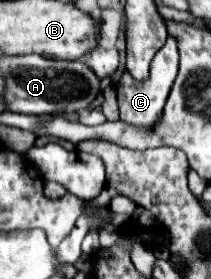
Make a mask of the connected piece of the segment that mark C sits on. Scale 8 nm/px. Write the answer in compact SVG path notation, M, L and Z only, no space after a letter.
M168 38L168 42L154 56L154 60L150 64L150 76L146 80L138 82L130 76L128 70L124 70L124 74L116 86L118 104L120 104L120 120L126 124L134 124L134 126L152 126L154 122L158 122L162 116L168 92L172 88L172 82L176 78L176 70L178 70L178 50L176 50L174 38Z

